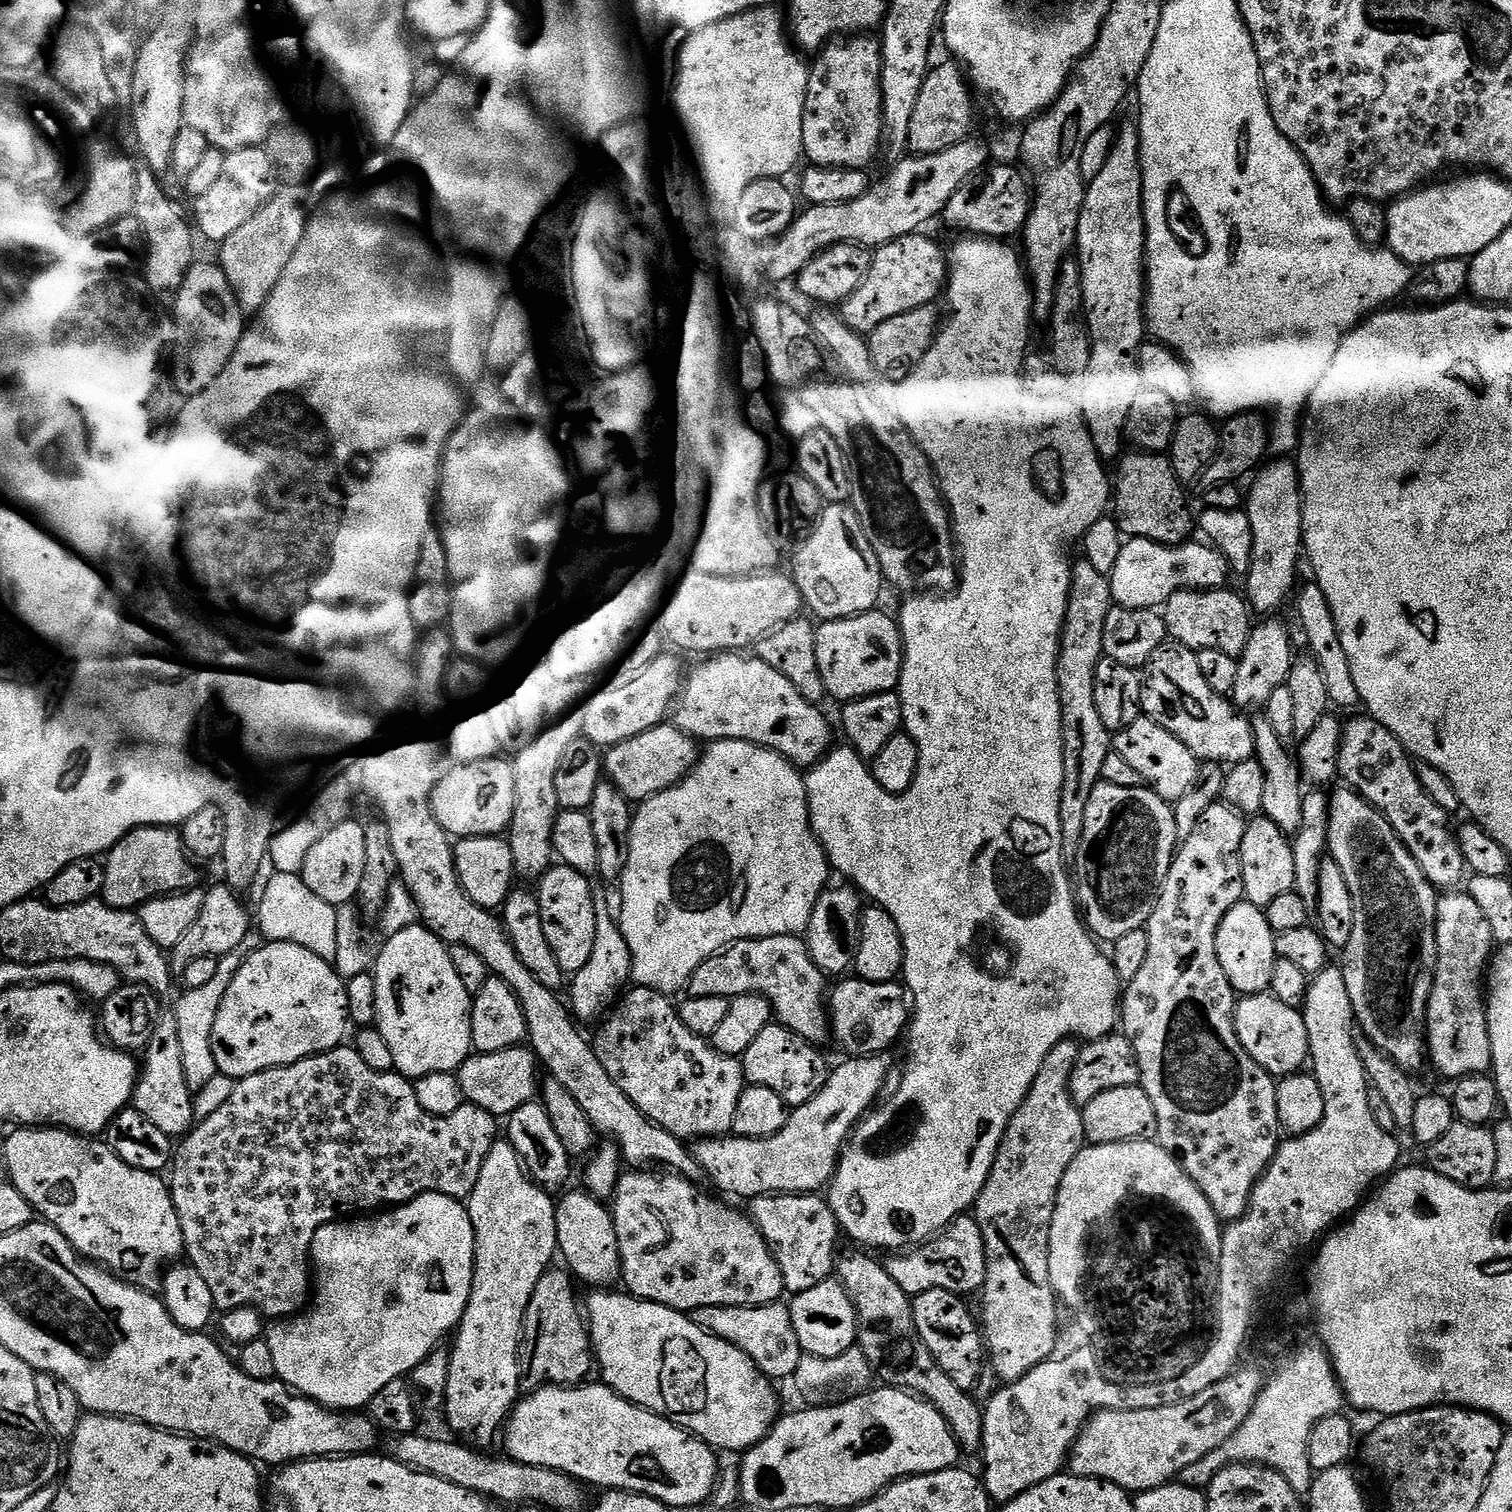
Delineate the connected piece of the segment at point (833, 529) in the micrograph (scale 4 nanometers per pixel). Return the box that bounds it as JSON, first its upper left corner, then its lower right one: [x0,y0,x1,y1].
[794,506,886,621]

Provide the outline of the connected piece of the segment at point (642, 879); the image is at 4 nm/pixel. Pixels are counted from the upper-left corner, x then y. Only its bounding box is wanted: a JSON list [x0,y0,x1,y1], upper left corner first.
[618,740,830,994]

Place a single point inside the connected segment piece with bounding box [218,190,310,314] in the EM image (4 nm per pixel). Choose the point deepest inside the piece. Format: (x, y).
(255, 258)

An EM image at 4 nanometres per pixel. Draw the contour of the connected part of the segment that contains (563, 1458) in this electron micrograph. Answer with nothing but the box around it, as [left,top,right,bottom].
[502,1382,720,1509]

